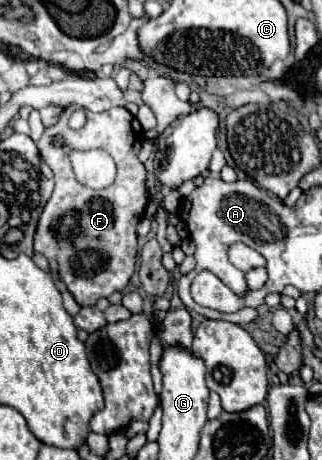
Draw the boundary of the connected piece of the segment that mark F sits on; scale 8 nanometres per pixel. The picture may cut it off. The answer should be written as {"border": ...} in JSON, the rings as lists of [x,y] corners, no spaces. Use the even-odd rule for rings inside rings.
{"border":[[[68,106],[58,124],[44,130],[38,140],[38,150],[54,172],[56,188],[40,216],[34,250],[46,258],[58,260],[62,280],[80,306],[94,306],[100,298],[108,298],[112,292],[122,292],[134,274],[138,250],[136,224],[142,220],[148,202],[144,192],[146,168],[138,160],[144,134],[140,122],[126,108],[112,108],[100,114],[88,112],[86,124],[80,130],[72,130],[68,120],[76,110],[76,106]],[[56,136],[64,140],[62,146],[54,144]],[[92,148],[106,150],[116,162],[118,174],[110,188],[90,190],[74,178],[68,152]]]}

